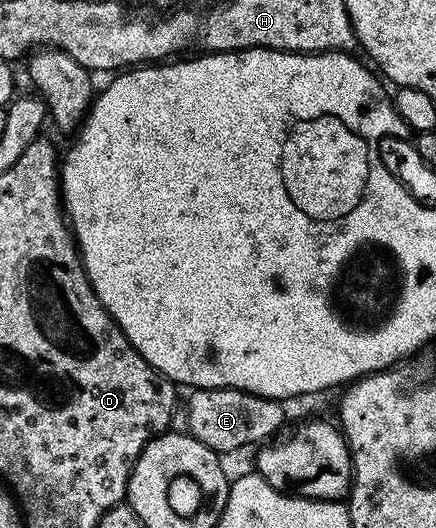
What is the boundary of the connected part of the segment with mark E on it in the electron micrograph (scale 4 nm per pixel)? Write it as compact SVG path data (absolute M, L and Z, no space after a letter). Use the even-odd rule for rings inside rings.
M200 387L185 396L184 406L188 413L188 434L196 441L208 445L208 449L225 453L238 451L241 447L250 447L253 443L265 444L273 440L282 422L286 419L286 411L281 402L263 395L253 395L231 387Z

